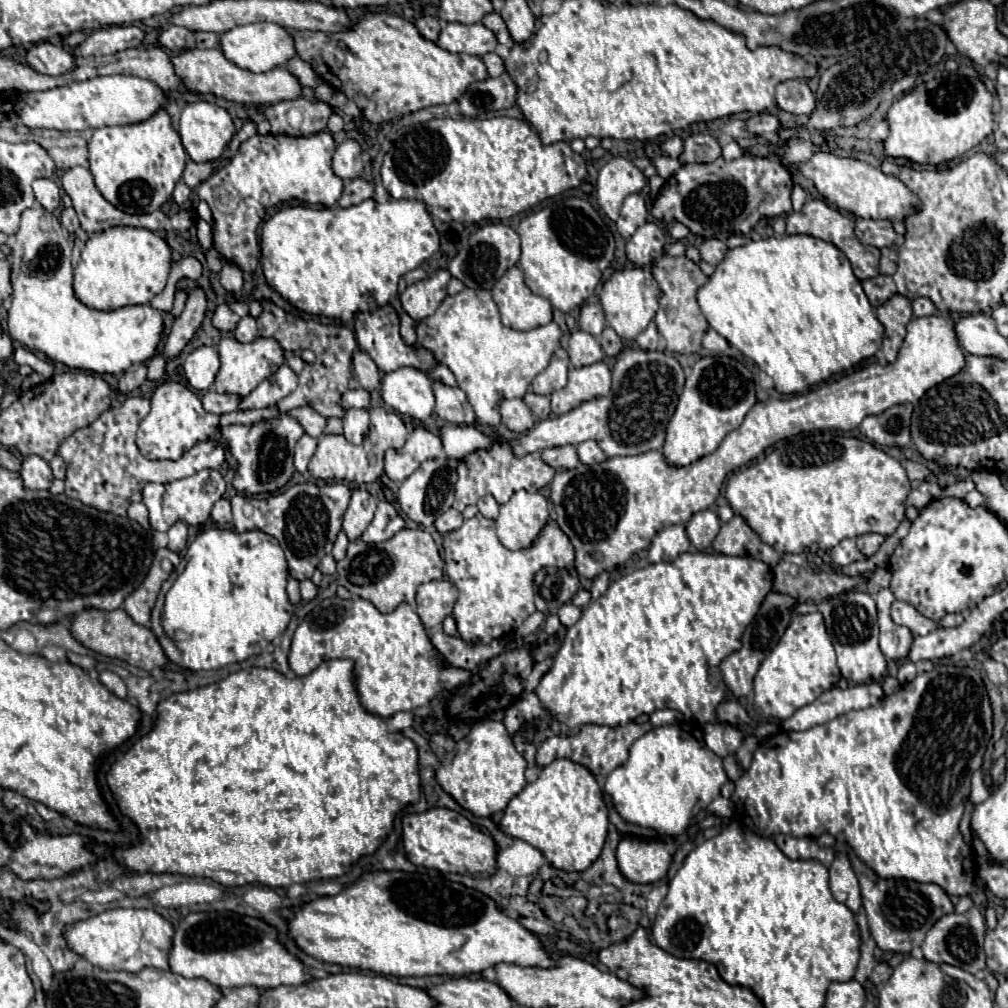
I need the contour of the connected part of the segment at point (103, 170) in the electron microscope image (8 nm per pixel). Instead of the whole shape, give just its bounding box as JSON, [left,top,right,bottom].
[88,108,186,214]

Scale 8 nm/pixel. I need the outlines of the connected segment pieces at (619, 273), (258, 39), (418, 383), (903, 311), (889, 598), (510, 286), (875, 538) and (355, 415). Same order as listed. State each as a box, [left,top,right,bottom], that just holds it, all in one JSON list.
[[600,266,658,340],[218,22,296,72],[382,368,434,420],[876,294,912,362],[874,588,912,660],[490,266,552,330],[856,534,884,556],[344,408,370,444]]

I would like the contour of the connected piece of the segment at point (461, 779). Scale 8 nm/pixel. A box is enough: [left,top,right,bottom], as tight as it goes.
[436,720,526,816]

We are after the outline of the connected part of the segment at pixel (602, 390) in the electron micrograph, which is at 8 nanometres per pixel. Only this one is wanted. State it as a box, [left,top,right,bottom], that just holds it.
[550,362,610,414]

